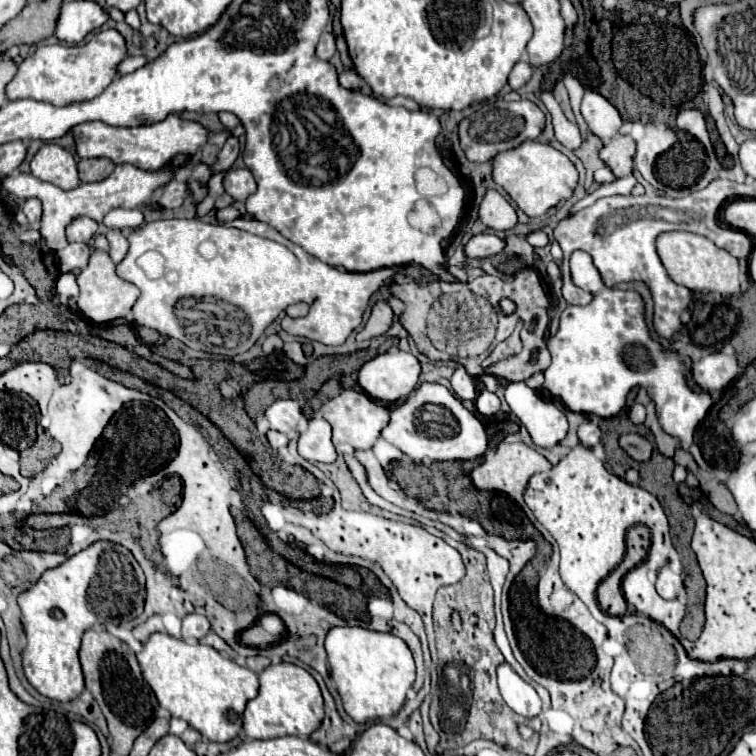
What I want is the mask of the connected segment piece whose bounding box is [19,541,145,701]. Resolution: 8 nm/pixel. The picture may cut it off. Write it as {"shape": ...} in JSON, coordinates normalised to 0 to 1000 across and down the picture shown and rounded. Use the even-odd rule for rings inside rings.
{"shape":[[[128,716],[91,737],[83,747],[65,753],[33,784],[25,787],[36,856],[30,885],[36,901],[60,922],[94,927],[112,911],[104,877],[107,843],[128,824],[165,824],[189,811],[192,761],[179,737],[160,721]]]}

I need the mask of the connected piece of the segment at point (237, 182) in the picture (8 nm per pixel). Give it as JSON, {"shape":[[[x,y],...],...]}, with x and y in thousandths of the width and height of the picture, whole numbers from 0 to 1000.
{"shape":[[[306,224],[295,231],[298,255],[303,255],[311,266],[324,266],[332,255],[337,255],[340,245],[329,224]]]}

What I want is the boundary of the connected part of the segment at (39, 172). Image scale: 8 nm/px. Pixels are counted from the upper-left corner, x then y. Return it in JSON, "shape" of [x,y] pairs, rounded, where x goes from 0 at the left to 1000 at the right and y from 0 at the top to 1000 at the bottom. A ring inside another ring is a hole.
{"shape":[[[57,192],[41,213],[41,229],[62,242],[70,242],[86,253],[104,245],[99,208],[78,192]]]}

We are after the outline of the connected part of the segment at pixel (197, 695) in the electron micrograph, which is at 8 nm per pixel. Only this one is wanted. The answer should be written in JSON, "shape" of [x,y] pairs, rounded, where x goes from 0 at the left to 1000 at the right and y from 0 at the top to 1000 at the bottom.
{"shape":[[[202,837],[197,848],[189,851],[189,861],[181,864],[181,874],[187,880],[189,896],[202,911],[210,933],[226,943],[226,948],[245,951],[255,964],[261,964],[276,980],[306,980],[321,962],[321,940],[327,927],[340,922],[343,896],[337,888],[320,882],[311,872],[287,864],[276,853],[266,851],[247,851],[242,845],[231,845],[218,837]]]}

